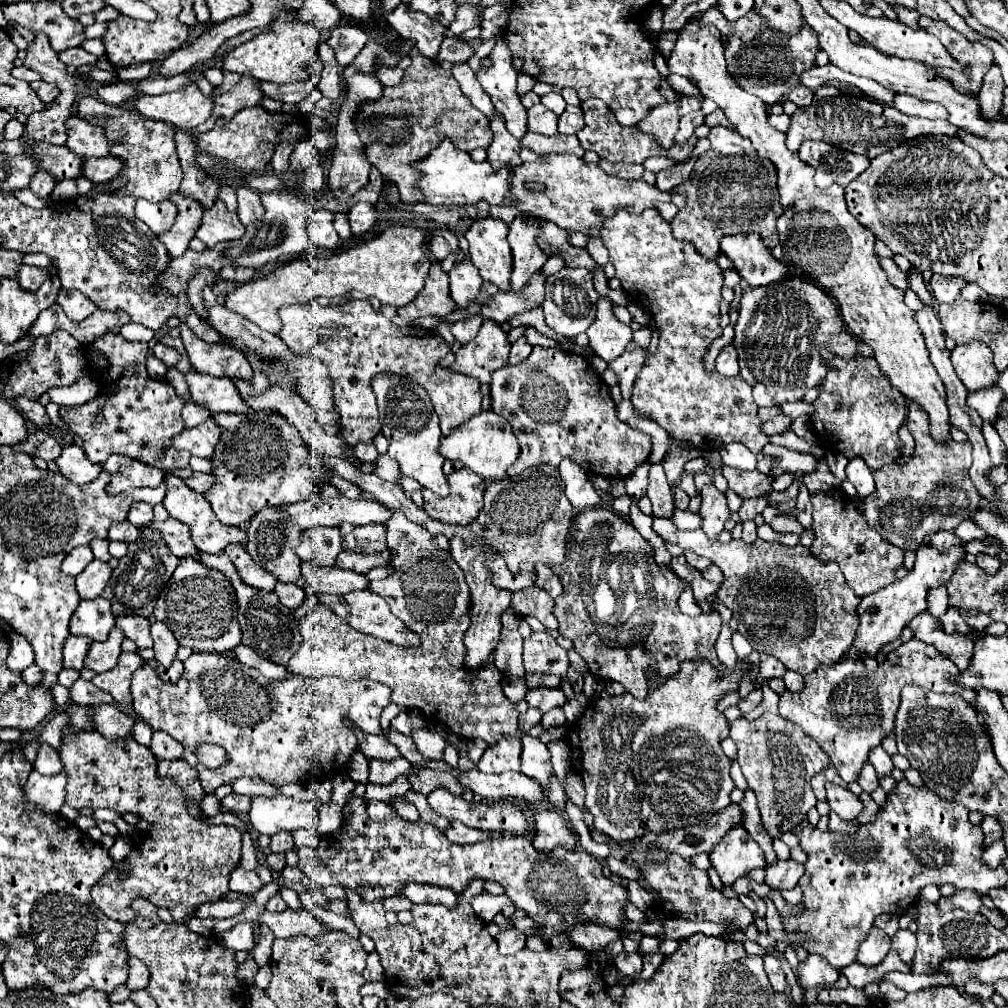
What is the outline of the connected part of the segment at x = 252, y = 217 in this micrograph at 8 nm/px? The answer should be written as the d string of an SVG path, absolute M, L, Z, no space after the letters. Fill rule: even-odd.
M239 187L237 189L237 199L239 199L237 215L239 215L243 225L249 225L249 223L255 223L255 221L263 219L265 207L261 205L261 199L259 199L257 191L253 191L249 187Z

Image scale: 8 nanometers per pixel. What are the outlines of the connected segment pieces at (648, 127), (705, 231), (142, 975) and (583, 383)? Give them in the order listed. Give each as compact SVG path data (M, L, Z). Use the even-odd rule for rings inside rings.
M677 91L675 101L653 107L647 113L647 117L639 121L641 131L651 131L651 135L655 135L659 139L659 143L663 143L663 147L667 147L667 149L673 145L673 137L679 127L681 99L683 99L683 93Z
M715 127L709 133L709 141L711 149L695 161L691 177L671 189L673 203L679 207L679 213L671 221L673 235L677 239L693 243L699 255L713 261L717 259L717 255L721 255L719 241L723 235L745 231L757 223L757 215L747 217L743 213L761 213L763 243L769 249L775 247L779 243L775 221L783 213L783 209L779 207L775 167L761 165L761 157L737 131Z
M131 957L129 959L129 979L127 979L127 989L129 991L137 991L137 989L145 989L149 979L149 971L143 965L143 961Z
M535 345L531 355L523 363L497 369L491 381L491 409L511 423L521 447L519 459L507 469L509 477L519 475L523 469L533 465L557 467L563 457L571 457L587 473L603 477L627 477L635 471L635 467L647 461L651 453L651 437L641 433L639 429L633 429L617 417L609 387L603 383L603 379L597 375L590 362L582 355L565 351L561 347L551 349ZM561 399L565 399L565 407L557 405Z

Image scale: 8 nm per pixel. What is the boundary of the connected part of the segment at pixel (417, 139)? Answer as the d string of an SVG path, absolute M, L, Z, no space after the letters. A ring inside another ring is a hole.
M409 51L413 63L405 69L401 83L395 87L383 87L383 97L371 103L361 103L355 113L355 131L363 141L363 155L381 171L385 179L397 183L405 203L419 203L419 191L415 191L415 171L411 163L423 159L431 147L449 137L457 147L473 151L477 147L487 149L493 133L489 119L471 105L461 93L459 83L451 71L443 69L437 61L427 59L415 51Z

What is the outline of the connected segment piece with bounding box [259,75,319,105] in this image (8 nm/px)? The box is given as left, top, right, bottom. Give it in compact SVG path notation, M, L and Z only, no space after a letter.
M315 75L315 79L307 79L307 83L291 83L291 85L273 85L259 81L259 91L263 97L297 105L313 87L317 87L317 83L319 83L319 75Z

